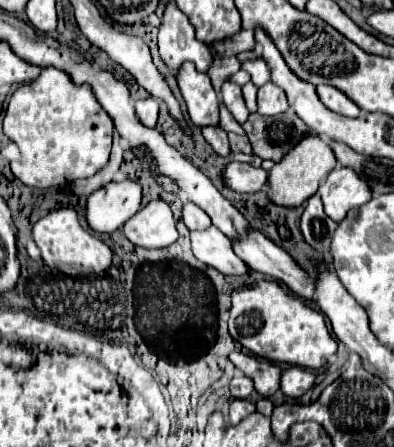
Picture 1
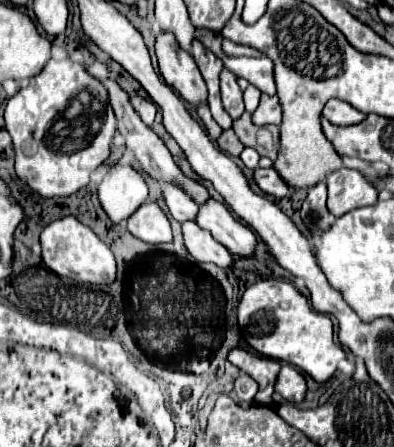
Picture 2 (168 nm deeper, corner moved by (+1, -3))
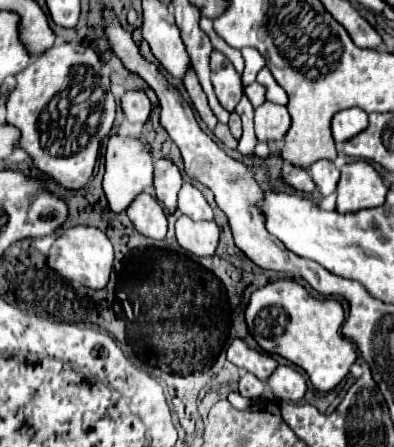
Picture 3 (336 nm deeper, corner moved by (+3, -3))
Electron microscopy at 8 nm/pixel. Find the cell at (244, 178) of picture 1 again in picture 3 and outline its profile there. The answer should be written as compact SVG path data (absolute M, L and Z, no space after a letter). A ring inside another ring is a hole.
M284 163L284 167L282 167L282 179L284 179L286 183L290 183L296 191L306 191L306 193L310 193L310 191L316 189L316 185L312 183L312 177L308 175L308 169L296 167L296 165L292 165L292 163Z

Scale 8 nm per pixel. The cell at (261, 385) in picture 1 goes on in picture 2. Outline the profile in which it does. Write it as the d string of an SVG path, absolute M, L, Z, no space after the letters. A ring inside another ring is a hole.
M232 349L230 355L228 355L228 361L234 363L240 371L248 373L260 385L260 389L256 393L256 401L270 405L274 385L276 385L276 377L278 377L278 371L280 371L280 363L270 359L270 357L248 353L244 349Z

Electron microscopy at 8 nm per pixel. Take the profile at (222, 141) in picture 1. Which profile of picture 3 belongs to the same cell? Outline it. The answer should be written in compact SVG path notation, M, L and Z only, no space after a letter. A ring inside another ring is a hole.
M188 67L188 71L186 71L186 75L184 75L182 81L184 81L184 87L186 87L186 91L188 91L188 95L190 95L192 103L194 103L194 107L196 107L196 111L200 113L202 121L204 121L210 129L214 129L216 123L218 123L218 119L214 117L214 113L212 113L212 109L210 109L210 105L208 105L208 101L206 101L206 95L204 95L204 91L202 91L198 79L196 79L196 73L192 71L192 67Z

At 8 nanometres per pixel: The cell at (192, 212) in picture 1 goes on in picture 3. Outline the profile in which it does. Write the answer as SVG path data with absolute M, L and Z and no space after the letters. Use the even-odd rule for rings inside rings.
M170 159L154 161L154 189L160 203L164 203L166 207L176 207L182 183L182 175Z

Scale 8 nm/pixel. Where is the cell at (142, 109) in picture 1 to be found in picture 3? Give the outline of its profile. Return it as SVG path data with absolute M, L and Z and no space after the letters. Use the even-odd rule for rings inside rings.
M126 91L122 95L122 111L130 123L144 123L150 115L150 99L144 91Z

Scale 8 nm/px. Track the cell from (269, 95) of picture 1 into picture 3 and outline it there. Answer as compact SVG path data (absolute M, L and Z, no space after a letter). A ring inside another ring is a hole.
M262 103L254 109L254 129L258 141L282 141L290 127L290 115L284 105Z

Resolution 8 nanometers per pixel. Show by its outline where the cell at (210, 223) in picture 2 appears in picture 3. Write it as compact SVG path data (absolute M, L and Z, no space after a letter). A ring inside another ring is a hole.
M184 183L178 195L178 209L188 215L194 221L202 221L202 219L214 219L214 211L212 207L206 203L204 195L190 183Z

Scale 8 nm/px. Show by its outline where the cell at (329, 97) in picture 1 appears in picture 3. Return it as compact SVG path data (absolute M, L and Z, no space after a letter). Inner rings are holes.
M344 109L332 119L332 133L338 145L356 137L368 127L368 115L362 109Z

